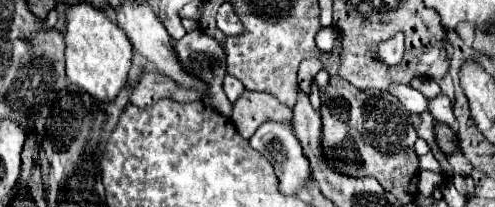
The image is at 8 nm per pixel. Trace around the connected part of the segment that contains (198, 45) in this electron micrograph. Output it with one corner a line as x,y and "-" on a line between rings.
199,30
185,34
179,42
175,42
175,50
181,58
181,64
193,72
195,76
203,78
211,86
213,106
229,118
231,114
231,102
227,100
221,84
227,74
225,66
225,50
221,42
215,38
209,38
207,34
201,34

